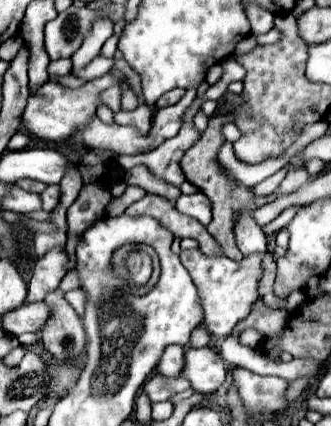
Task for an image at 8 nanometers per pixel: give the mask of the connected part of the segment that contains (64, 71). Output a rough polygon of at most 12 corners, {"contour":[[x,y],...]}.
{"contour":[[56,60],[48,66],[50,76],[68,76],[70,60]]}

